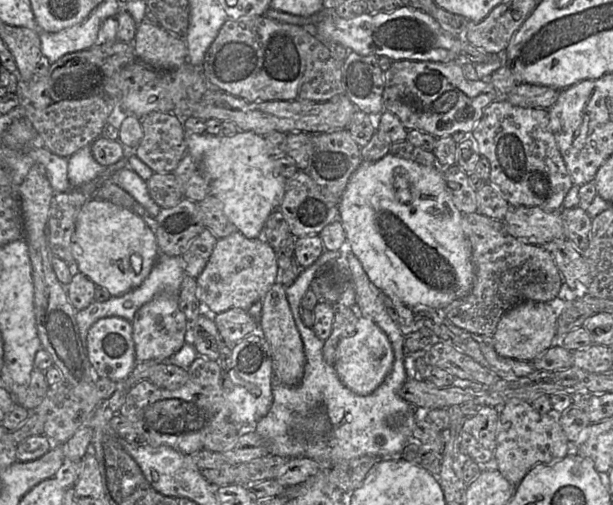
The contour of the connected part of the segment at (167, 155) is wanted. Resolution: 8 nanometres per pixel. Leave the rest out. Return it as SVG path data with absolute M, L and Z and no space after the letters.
M161 112L141 118L143 136L135 155L154 173L173 173L187 153L182 121L173 113Z

